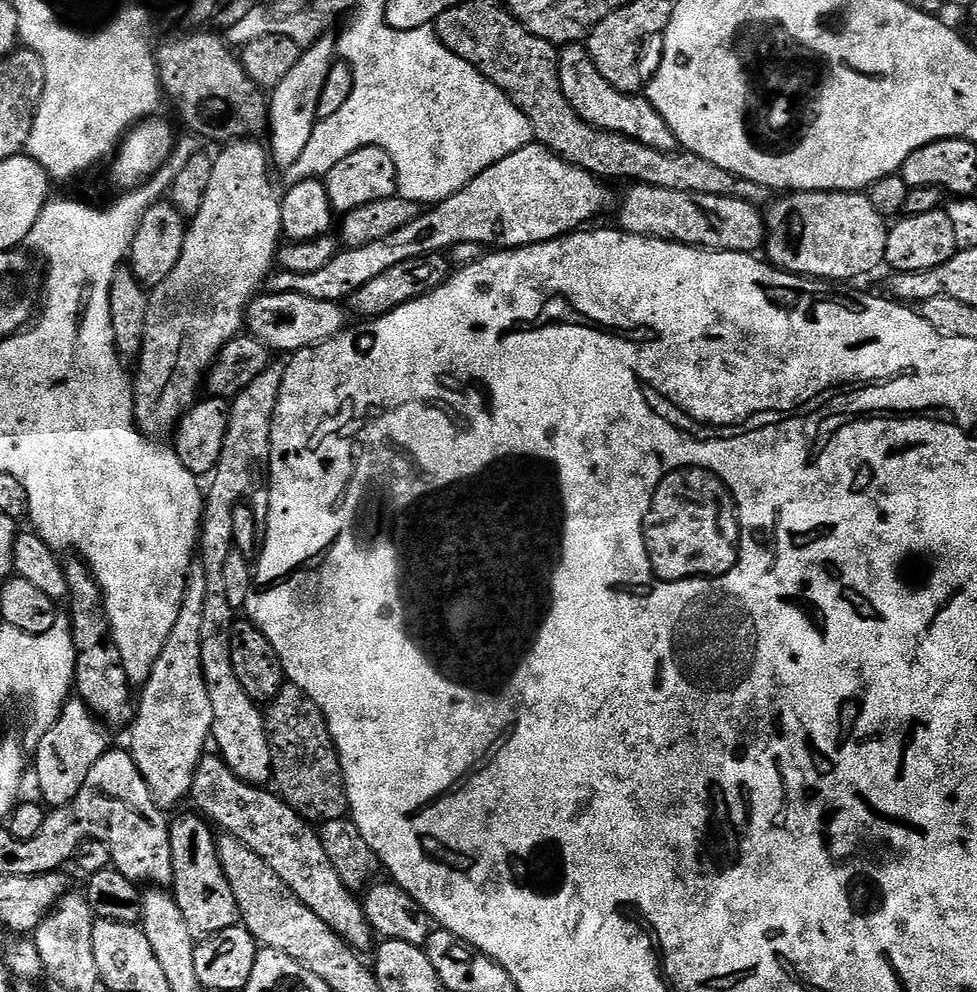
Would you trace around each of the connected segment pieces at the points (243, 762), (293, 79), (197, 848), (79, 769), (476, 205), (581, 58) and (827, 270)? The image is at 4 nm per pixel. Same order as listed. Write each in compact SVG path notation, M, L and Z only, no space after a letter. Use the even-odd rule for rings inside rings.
M269 363L268 369L242 394L230 401L230 418L226 430L226 442L222 442L222 458L218 458L216 470L211 477L212 485L207 485L204 497L204 517L200 519L200 539L198 554L208 578L208 601L202 620L202 666L206 684L210 690L210 702L214 706L214 726L212 740L217 744L219 755L230 766L239 780L253 786L264 786L273 779L272 747L268 741L268 725L261 705L242 690L238 674L234 674L232 661L232 626L234 609L226 602L226 582L219 578L226 570L226 558L234 550L234 510L237 504L256 483L262 480L262 465L268 458L270 430L278 394L282 386L285 365Z
M325 34L309 43L307 47L301 51L298 62L294 65L294 70L290 70L290 74L286 74L286 78L282 78L282 82L278 82L278 86L271 89L270 107L268 110L268 130L267 139L272 139L272 148L270 144L270 156L280 170L286 170L291 164L296 162L298 158L302 158L302 150L306 150L306 142L310 142L310 134L314 134L317 126L318 114L318 98L322 96L322 86L326 84L326 74L330 74L334 63L334 57L337 55L336 40L331 35Z
M203 815L180 816L170 824L170 846L172 847L172 865L174 866L174 895L186 922L197 937L216 936L222 930L237 927L241 919L240 906L226 874L220 864L220 855L216 852L217 837L212 836L213 825Z
M79 698L71 699L64 706L59 719L43 733L44 741L36 748L34 772L40 783L43 803L52 808L63 808L82 790L86 776L94 770L94 762L109 751L109 729L85 706Z
M533 142L522 146L522 150L514 150L514 154L506 154L501 160L482 170L482 174L478 174L470 183L462 186L462 190L421 211L420 216L414 218L414 222L402 226L402 230L394 230L390 238L370 242L370 246L337 251L336 256L330 258L330 262L326 262L326 266L308 274L273 271L266 281L266 288L269 292L306 294L306 298L318 298L322 302L339 304L347 301L348 297L353 296L362 286L366 286L366 282L378 278L378 274L383 274L385 270L390 270L390 266L398 266L398 262L410 262L410 258L428 256L431 252L447 253L456 243L476 242L492 250L507 250L557 240L559 236L567 236L569 232L587 225L584 224L587 220L594 219L611 202L612 196L608 193L607 186L609 187L593 172L582 170L566 162L561 156L556 156L546 145Z
M583 43L563 45L559 53L558 78L562 86L562 94L566 94L566 102L570 102L570 106L579 114L581 120L602 132L613 132L642 142L642 146L654 146L663 152L677 151L676 135L656 113L656 107L643 95L614 90L614 86L610 86L610 82L606 82L606 78L598 74Z
M855 191L781 196L766 212L766 253L775 267L805 278L840 282L836 280L856 280L884 264L889 225L867 195Z

